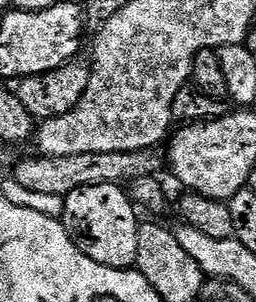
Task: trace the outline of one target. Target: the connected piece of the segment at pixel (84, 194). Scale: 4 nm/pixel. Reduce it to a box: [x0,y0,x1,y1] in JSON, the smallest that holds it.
[63,184,141,270]

